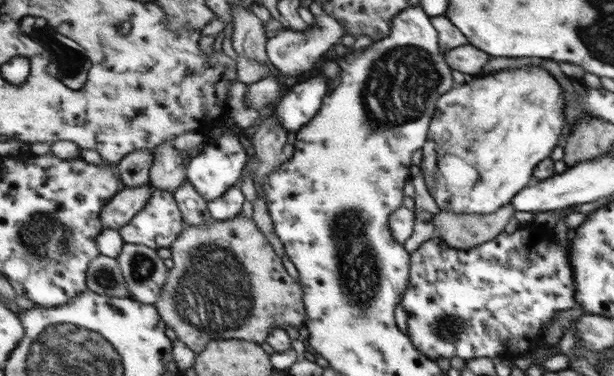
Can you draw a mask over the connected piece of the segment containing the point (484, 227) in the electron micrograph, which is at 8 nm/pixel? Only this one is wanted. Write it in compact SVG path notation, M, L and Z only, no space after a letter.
M511 205L487 215L440 211L433 215L433 222L438 230L438 238L448 247L470 250L485 245L485 242L490 242L503 233L514 213Z

